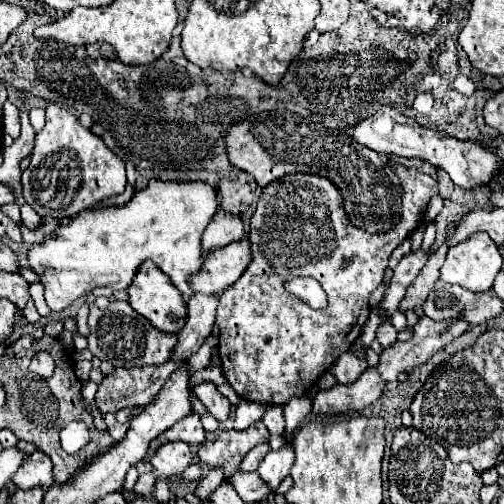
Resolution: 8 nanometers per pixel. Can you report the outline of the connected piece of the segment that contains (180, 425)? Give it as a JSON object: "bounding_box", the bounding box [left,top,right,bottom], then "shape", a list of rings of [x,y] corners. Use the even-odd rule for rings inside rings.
{"bounding_box":[157,413,205,445],"shape":[[[189,413],[187,417],[183,417],[171,429],[163,431],[163,435],[157,437],[157,445],[169,443],[169,441],[185,441],[185,443],[201,445],[205,441],[205,429],[201,425],[201,415]]]}

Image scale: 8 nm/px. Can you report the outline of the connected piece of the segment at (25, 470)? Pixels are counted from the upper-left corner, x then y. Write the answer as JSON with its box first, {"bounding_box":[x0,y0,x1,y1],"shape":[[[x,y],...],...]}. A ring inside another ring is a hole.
{"bounding_box":[11,451,53,489],"shape":[[[35,451],[27,455],[23,467],[19,467],[19,471],[13,475],[11,481],[21,489],[31,489],[31,487],[49,489],[53,485],[53,463],[47,455]]]}

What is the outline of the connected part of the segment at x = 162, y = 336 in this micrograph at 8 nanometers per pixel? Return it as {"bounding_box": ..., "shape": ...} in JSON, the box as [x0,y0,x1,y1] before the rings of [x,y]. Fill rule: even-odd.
{"bounding_box":[89,299,177,367],"shape":[[[111,299],[107,309],[89,305],[89,349],[97,359],[111,361],[115,367],[141,367],[165,363],[177,343],[177,333],[157,331],[145,317],[135,313],[127,301]]]}

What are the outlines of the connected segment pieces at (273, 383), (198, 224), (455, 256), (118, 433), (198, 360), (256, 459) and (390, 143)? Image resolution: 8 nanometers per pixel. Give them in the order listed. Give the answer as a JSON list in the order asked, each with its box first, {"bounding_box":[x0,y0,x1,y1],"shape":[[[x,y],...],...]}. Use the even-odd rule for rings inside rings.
[{"bounding_box":[215,161,437,405],"shape":[[[391,161],[391,169],[401,181],[403,199],[401,199],[399,223],[395,223],[387,233],[367,233],[365,229],[355,227],[347,219],[341,191],[325,175],[291,173],[285,175],[283,179],[277,179],[275,183],[267,185],[261,191],[257,209],[251,217],[251,231],[249,231],[253,261],[247,267],[247,271],[239,277],[239,281],[233,283],[221,295],[215,321],[221,329],[219,335],[221,367],[225,371],[227,381],[243,399],[267,405],[271,403],[285,405],[287,399],[295,395],[305,395],[317,383],[317,379],[333,365],[333,361],[341,353],[345,353],[361,335],[361,329],[371,311],[369,297],[383,281],[389,255],[419,225],[419,221],[425,217],[425,209],[431,195],[437,193],[437,181],[431,175],[395,161]],[[293,271],[295,275],[307,275],[321,283],[329,299],[325,309],[311,309],[298,297],[289,295],[283,289],[283,283],[287,281],[287,277],[293,275]]]},{"bounding_box":[27,179,219,311],"shape":[[[151,179],[149,185],[147,185],[145,189],[141,189],[139,193],[135,193],[133,199],[131,199],[127,205],[123,205],[123,207],[105,207],[105,209],[87,209],[87,211],[81,211],[77,217],[73,217],[73,221],[71,221],[69,225],[63,223],[63,225],[57,229],[57,235],[55,235],[55,237],[49,237],[49,239],[45,239],[45,243],[35,245],[35,247],[27,253],[27,259],[29,259],[31,267],[33,267],[33,271],[41,275],[41,283],[43,283],[43,287],[45,287],[45,301],[47,301],[47,305],[51,307],[51,311],[63,311],[69,303],[73,303],[73,301],[79,299],[81,295],[93,291],[95,287],[127,289],[129,283],[133,281],[133,275],[135,275],[137,267],[139,267],[145,259],[151,259],[151,261],[153,261],[153,263],[155,263],[163,273],[167,273],[167,275],[171,277],[173,285],[175,285],[175,287],[183,293],[183,297],[187,299],[187,297],[193,295],[193,291],[191,291],[191,287],[189,287],[189,277],[195,275],[195,273],[199,273],[199,271],[201,271],[201,265],[203,265],[203,257],[201,257],[201,235],[203,235],[203,229],[205,229],[207,223],[215,217],[217,211],[219,211],[219,197],[217,197],[217,191],[215,191],[209,183],[203,183],[203,181],[179,183],[179,181],[161,181],[161,179]]]},{"bounding_box":[441,233,501,293],"shape":[[[475,233],[449,249],[441,267],[441,279],[473,293],[483,293],[491,289],[499,269],[501,253],[497,243],[487,233]]]},{"bounding_box":[103,415,129,441],"shape":[[[103,415],[103,421],[107,423],[107,429],[115,441],[121,441],[129,429],[129,423],[119,423],[115,415]]]},{"bounding_box":[188,335,218,373],"shape":[[[210,335],[200,349],[188,359],[192,373],[208,366],[212,350],[217,346],[218,339]]]},{"bounding_box":[241,443,271,471],"shape":[[[263,443],[259,447],[253,447],[253,451],[249,455],[245,455],[245,459],[241,461],[241,471],[257,471],[259,463],[263,461],[263,457],[271,451],[271,445],[269,443]]]},{"bounding_box":[341,105,503,189],"shape":[[[381,105],[377,109],[377,113],[373,113],[371,117],[361,119],[359,123],[353,123],[353,125],[343,125],[341,129],[355,143],[369,147],[377,153],[429,161],[431,165],[445,169],[449,173],[449,177],[453,179],[453,183],[463,187],[463,189],[477,189],[479,185],[487,185],[491,181],[495,169],[499,169],[503,165],[483,145],[479,145],[475,141],[461,141],[461,139],[455,139],[455,137],[441,133],[441,131],[433,131],[433,129],[421,125],[419,121],[415,121],[413,117],[407,117],[389,105]]]}]

